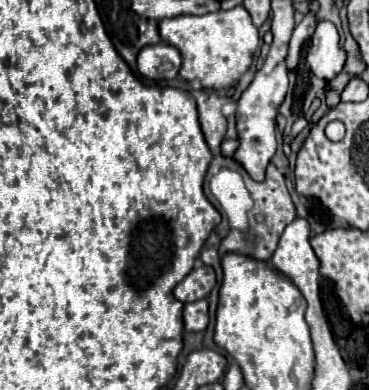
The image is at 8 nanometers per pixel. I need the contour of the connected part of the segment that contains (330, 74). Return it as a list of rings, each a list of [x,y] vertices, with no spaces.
[[[319,21],[305,55],[311,71],[325,81],[333,81],[345,67],[347,53],[339,45],[339,31],[331,21]]]

